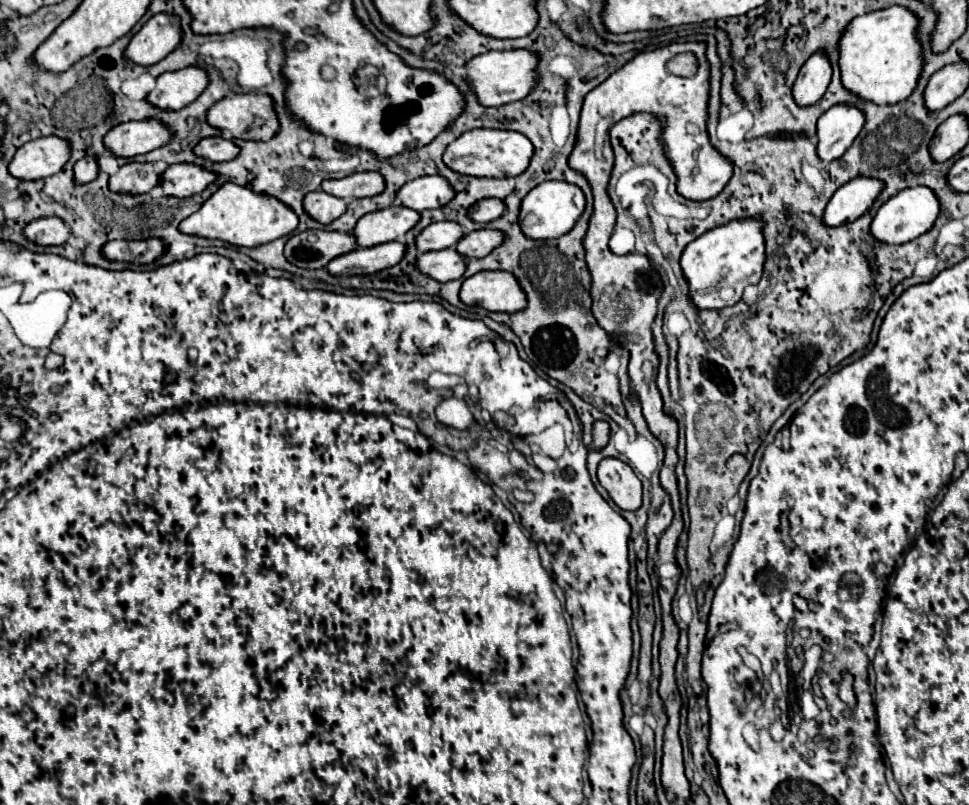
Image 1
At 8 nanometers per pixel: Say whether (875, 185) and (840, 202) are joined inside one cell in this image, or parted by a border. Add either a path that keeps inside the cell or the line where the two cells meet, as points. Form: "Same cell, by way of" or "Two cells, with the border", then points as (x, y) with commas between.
Same cell, by way of (857, 196)

